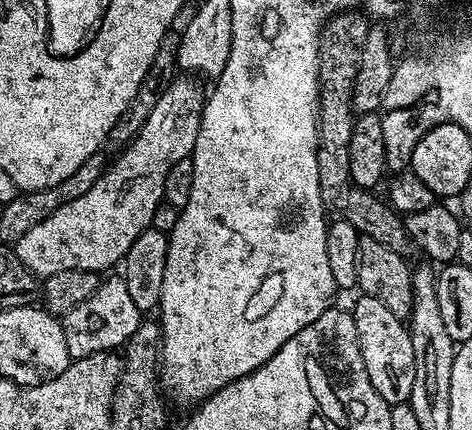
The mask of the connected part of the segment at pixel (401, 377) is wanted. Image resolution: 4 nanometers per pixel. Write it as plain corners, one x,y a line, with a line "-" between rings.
362,295
352,306
352,314
356,321
356,333
360,353
364,357
364,369
368,369
368,377
372,381
372,389
384,397
391,405
409,403
412,393
412,381
416,381
416,357
412,353
410,328
388,305
380,305
376,297

